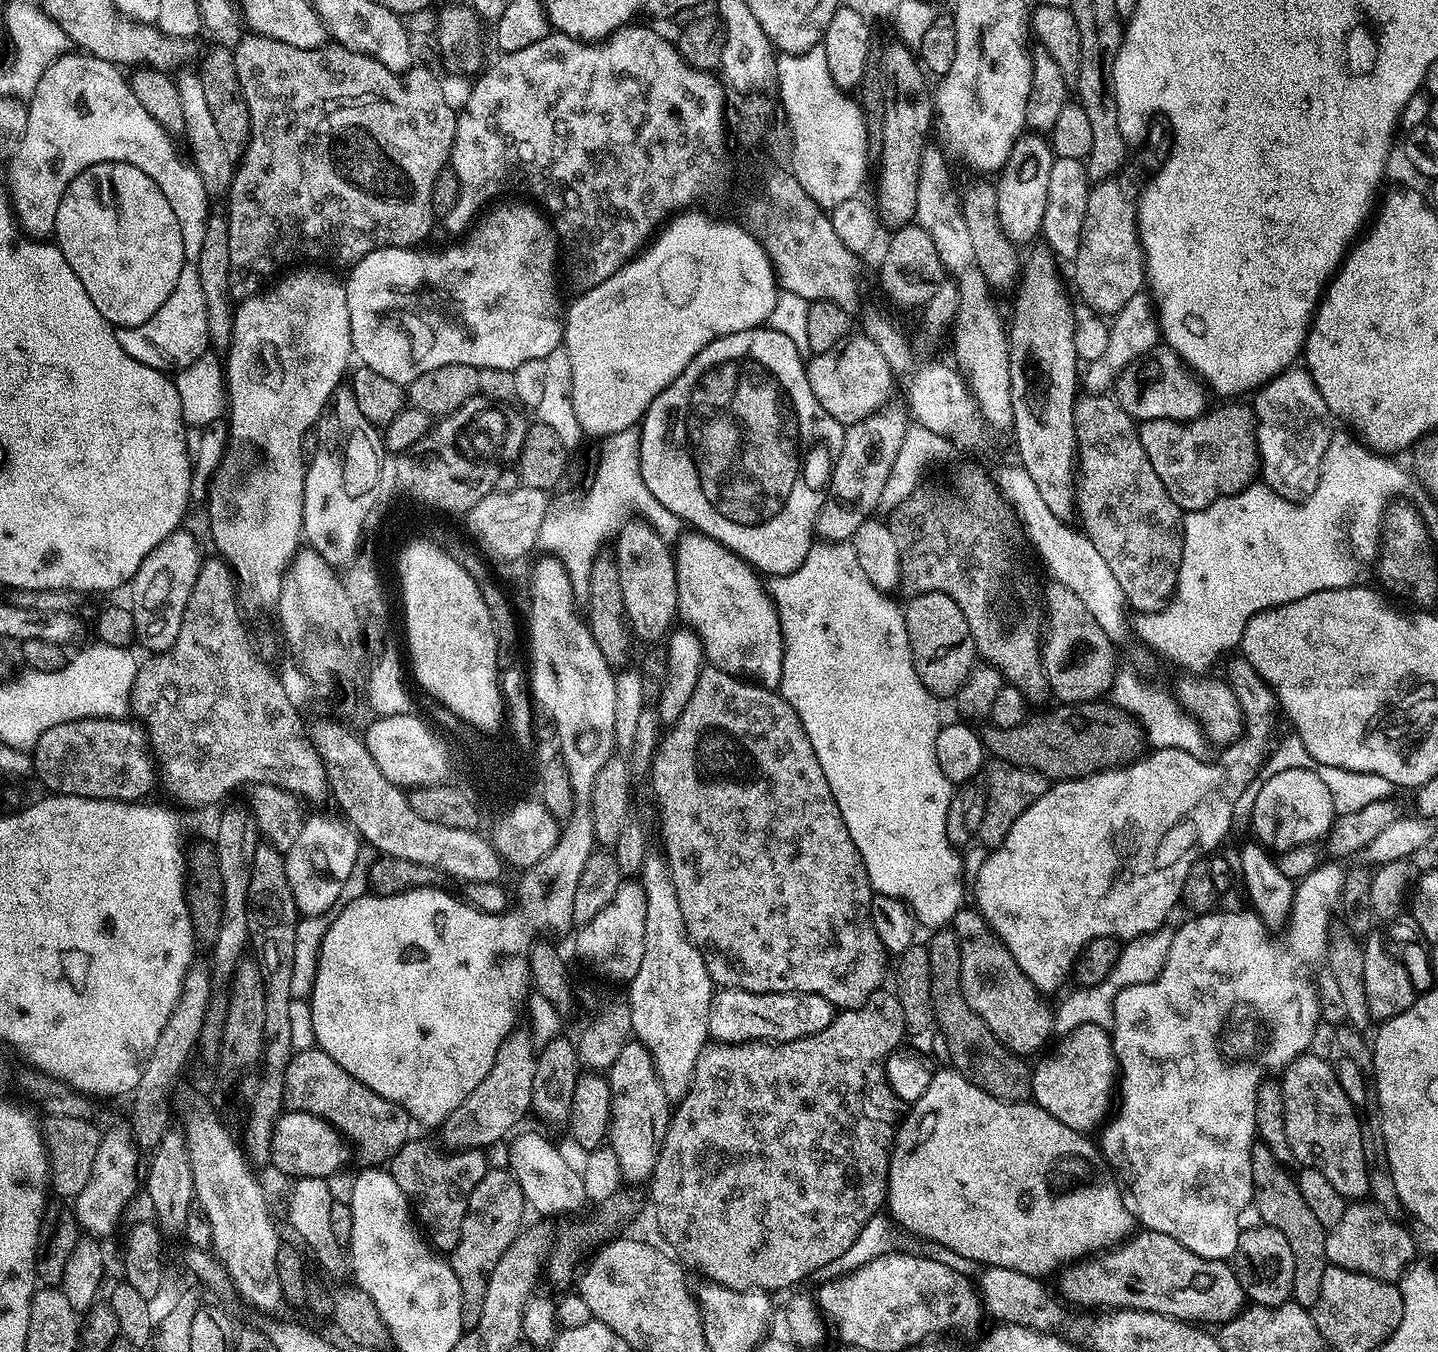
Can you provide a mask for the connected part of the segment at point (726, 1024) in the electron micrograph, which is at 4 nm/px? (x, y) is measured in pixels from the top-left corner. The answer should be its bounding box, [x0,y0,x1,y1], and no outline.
[709,988,834,1044]

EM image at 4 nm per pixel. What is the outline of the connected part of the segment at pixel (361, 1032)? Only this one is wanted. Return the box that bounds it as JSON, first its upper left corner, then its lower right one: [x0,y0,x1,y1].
[310,886,530,1125]

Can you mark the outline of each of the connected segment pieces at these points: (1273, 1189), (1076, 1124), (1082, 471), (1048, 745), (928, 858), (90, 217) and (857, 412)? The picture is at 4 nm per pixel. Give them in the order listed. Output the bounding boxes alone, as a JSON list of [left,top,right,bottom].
[[1252,1143,1329,1309],[1031,1024,1116,1132],[1075,394,1182,613],[981,703,1146,782],[766,542,966,930],[52,163,186,328],[806,336,896,426]]

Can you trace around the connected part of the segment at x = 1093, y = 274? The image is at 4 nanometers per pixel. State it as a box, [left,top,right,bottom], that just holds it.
[1074,179,1146,318]

